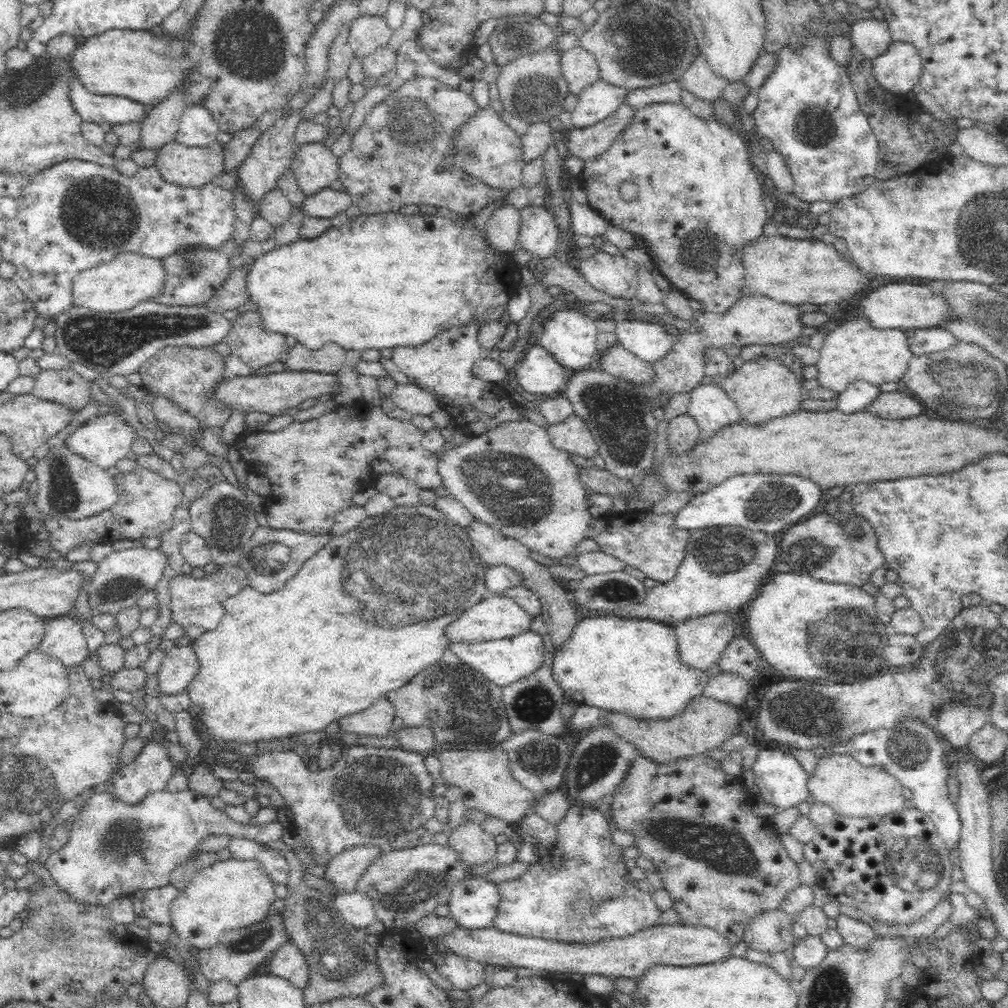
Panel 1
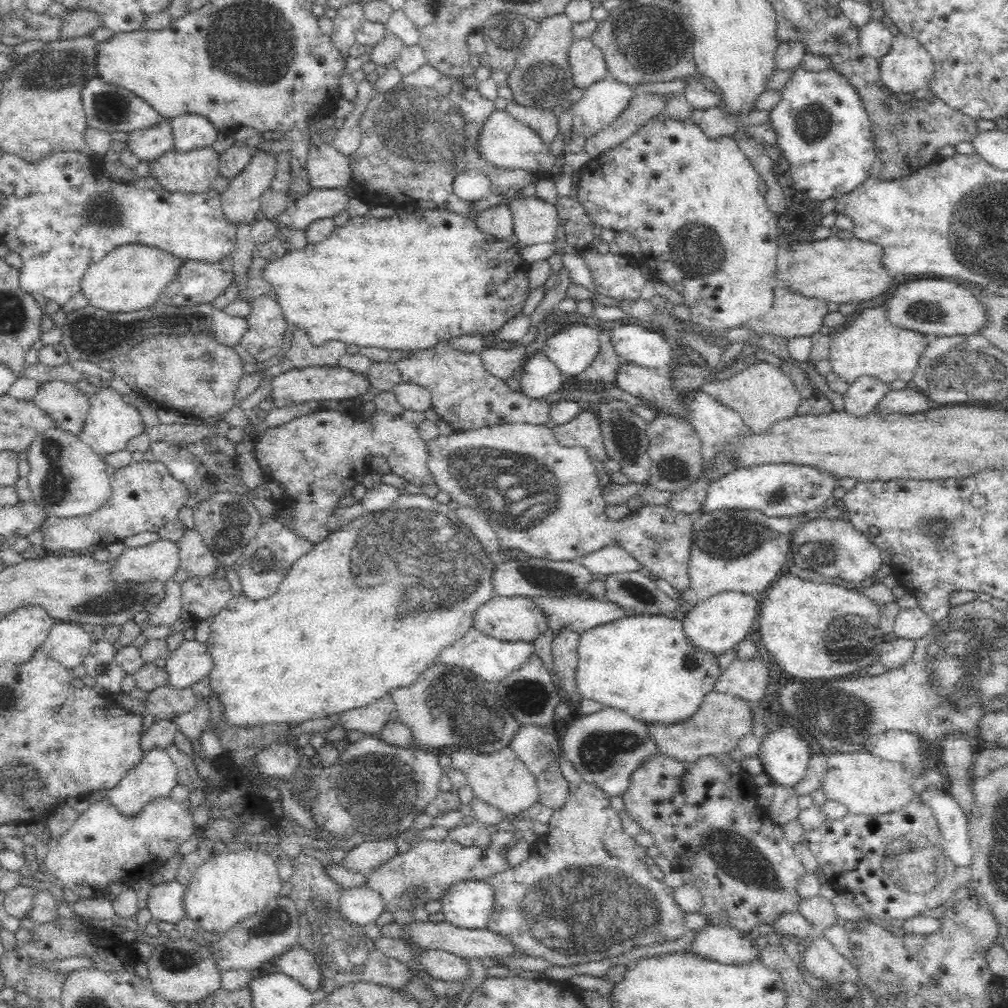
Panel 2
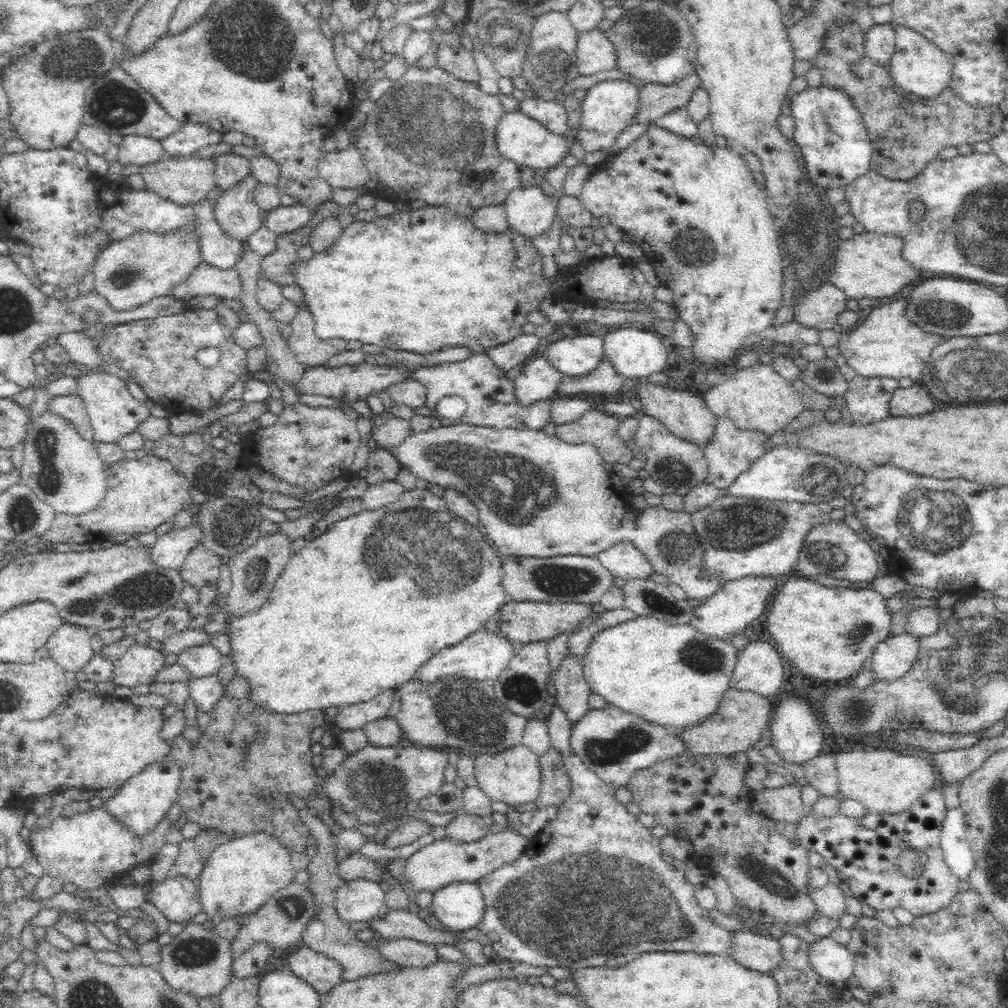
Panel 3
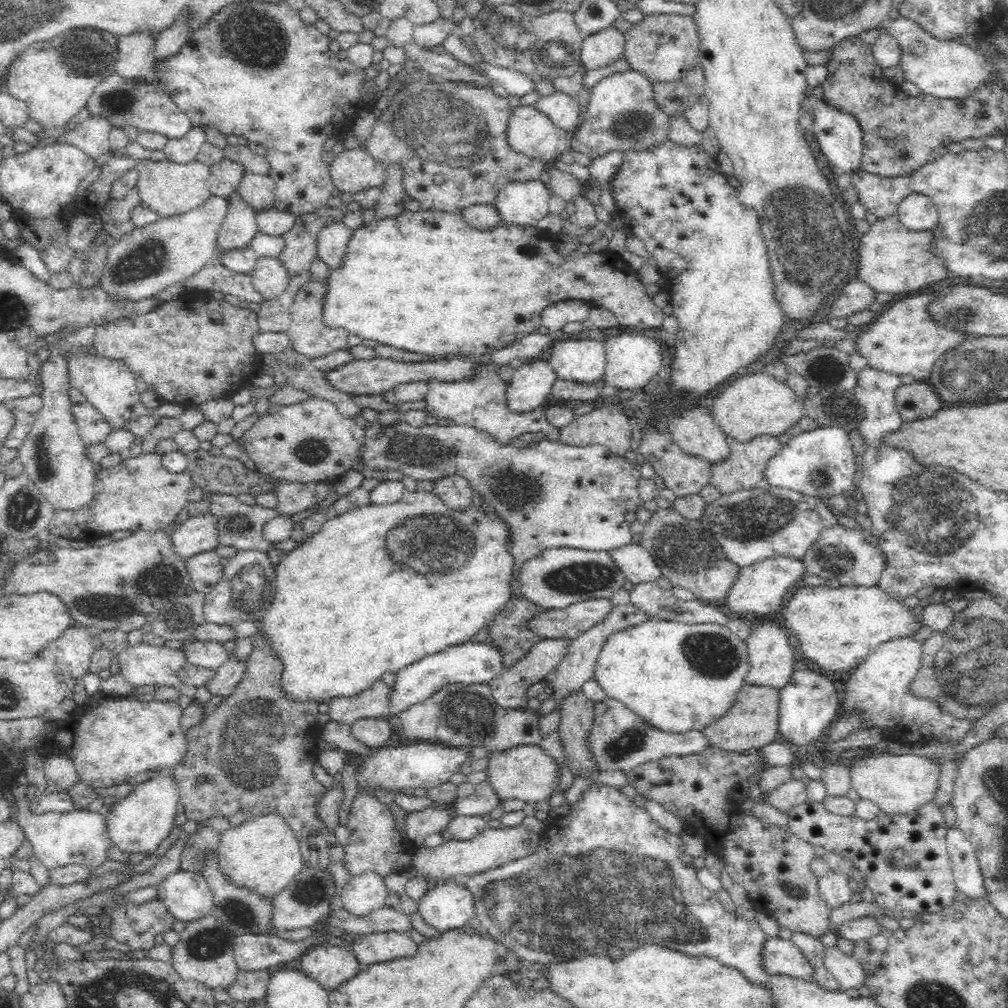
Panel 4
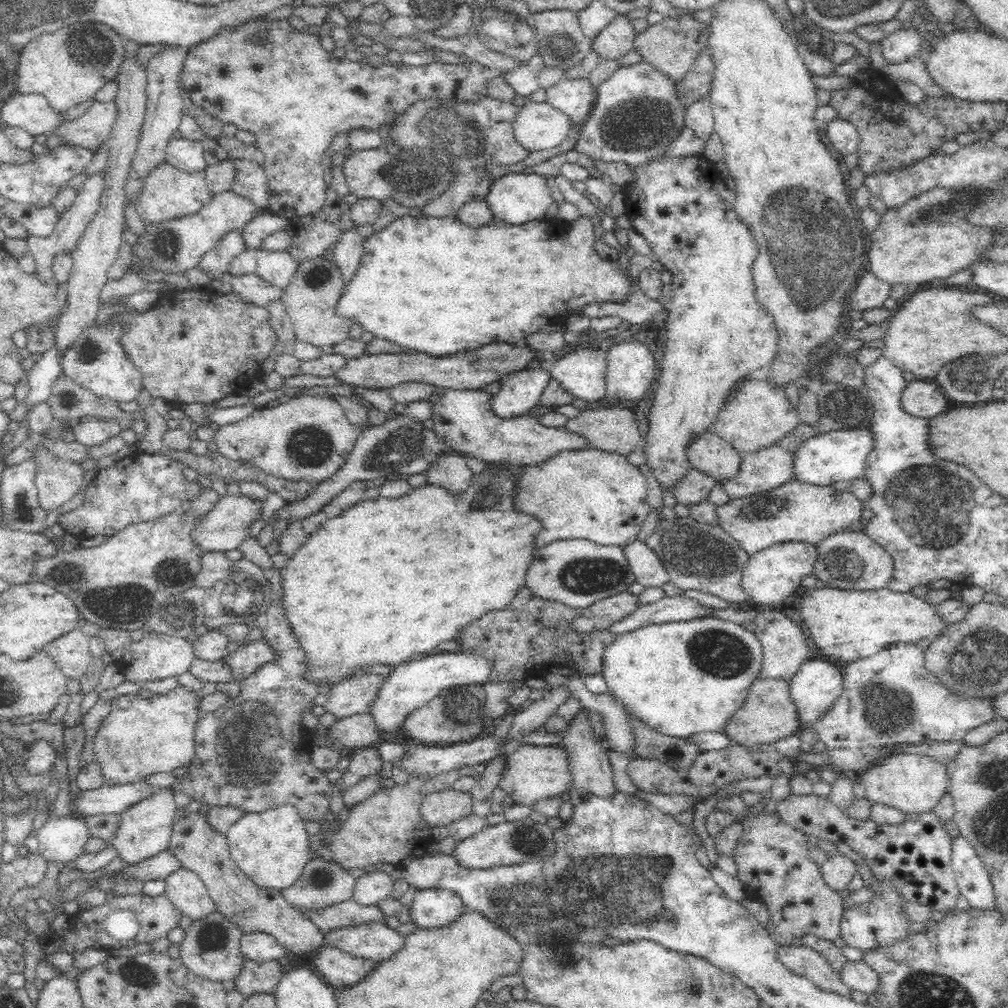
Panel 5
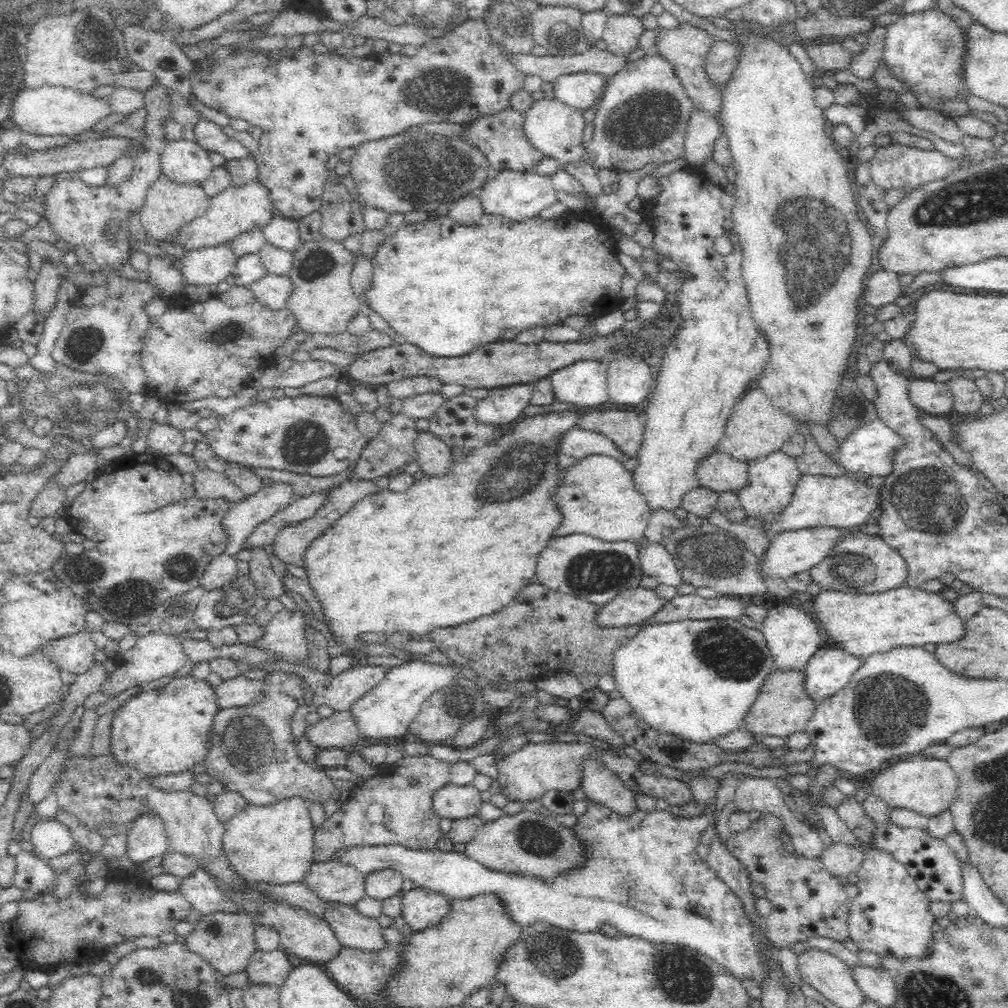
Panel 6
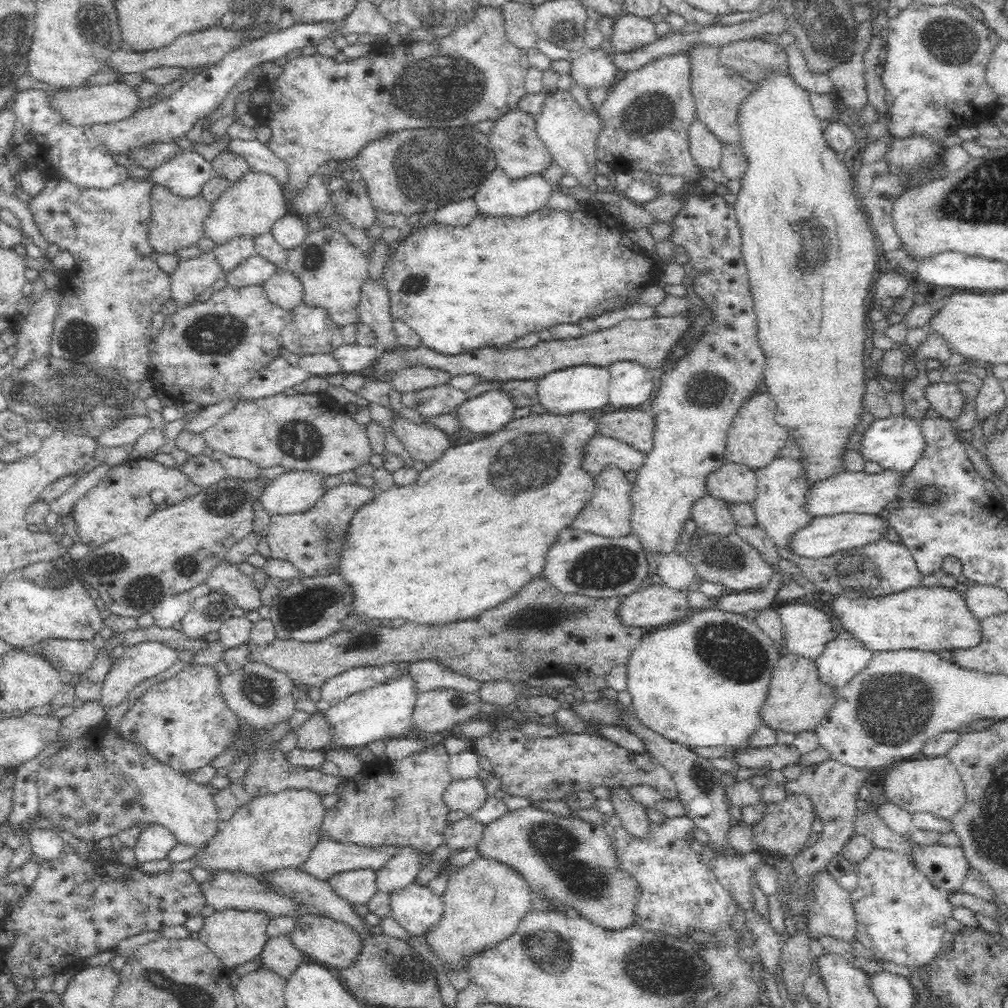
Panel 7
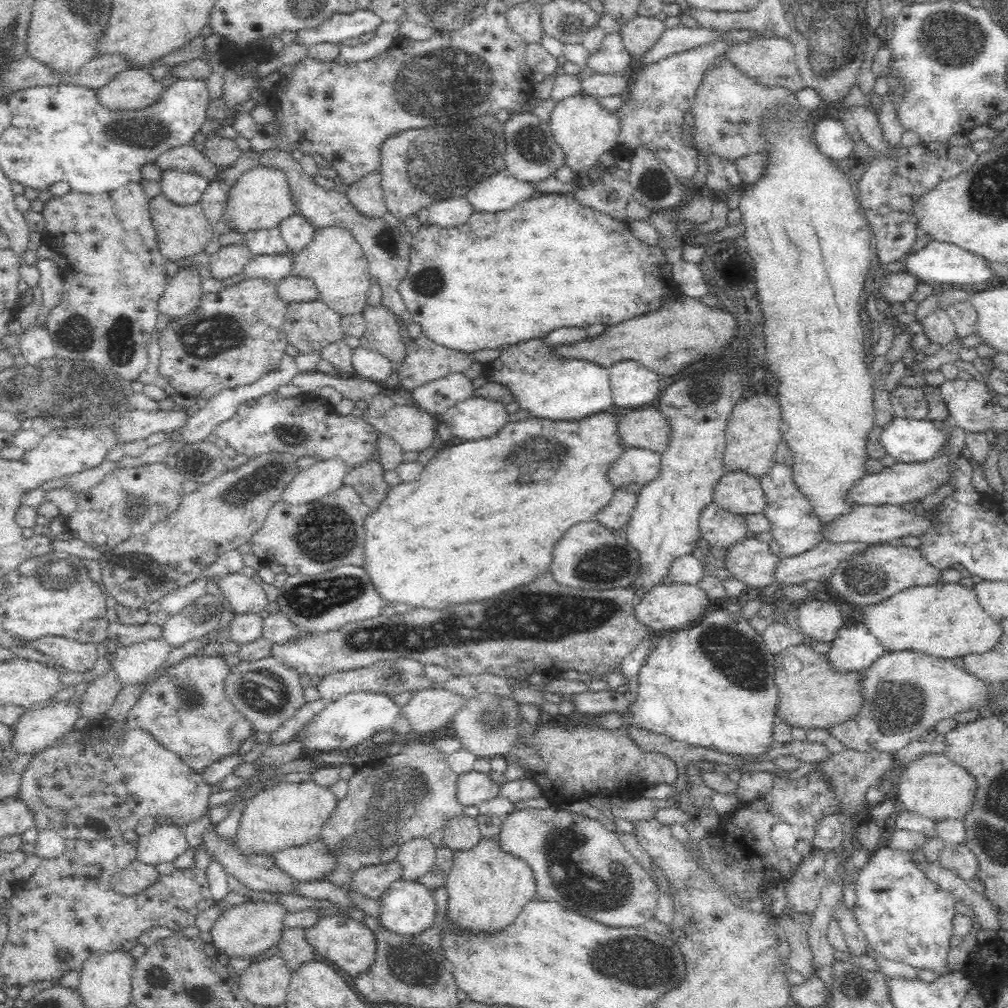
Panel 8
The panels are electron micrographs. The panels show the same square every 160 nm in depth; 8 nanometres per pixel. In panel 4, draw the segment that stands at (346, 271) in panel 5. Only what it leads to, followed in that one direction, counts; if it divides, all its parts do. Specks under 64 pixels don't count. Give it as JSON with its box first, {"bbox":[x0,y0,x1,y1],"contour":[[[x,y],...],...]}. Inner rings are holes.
{"bbox":[318,222,353,270],"contour":[[[343,222],[324,226],[318,234],[318,258],[329,270],[338,270],[344,264],[344,256],[353,230]]]}

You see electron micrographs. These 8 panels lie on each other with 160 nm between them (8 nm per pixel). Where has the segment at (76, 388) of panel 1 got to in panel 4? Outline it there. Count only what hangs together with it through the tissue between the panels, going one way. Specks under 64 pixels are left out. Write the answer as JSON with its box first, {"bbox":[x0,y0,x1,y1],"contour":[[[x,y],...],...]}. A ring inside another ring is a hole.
{"bbox":[71,402,116,445],"contour":[[[90,402],[71,404],[71,411],[78,427],[78,434],[86,445],[104,442],[116,428],[104,413],[96,410]]]}

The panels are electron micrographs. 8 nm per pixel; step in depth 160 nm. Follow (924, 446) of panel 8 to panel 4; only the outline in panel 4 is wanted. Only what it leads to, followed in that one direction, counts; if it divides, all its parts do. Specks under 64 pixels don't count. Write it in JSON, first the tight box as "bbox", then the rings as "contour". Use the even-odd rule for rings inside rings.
{"bbox":[766,426,856,499],"contour":[[[836,426],[816,428],[794,436],[783,445],[782,452],[772,456],[766,464],[766,482],[772,486],[786,487],[807,495],[828,499],[844,494],[853,484],[856,476],[856,452],[852,434]]]}

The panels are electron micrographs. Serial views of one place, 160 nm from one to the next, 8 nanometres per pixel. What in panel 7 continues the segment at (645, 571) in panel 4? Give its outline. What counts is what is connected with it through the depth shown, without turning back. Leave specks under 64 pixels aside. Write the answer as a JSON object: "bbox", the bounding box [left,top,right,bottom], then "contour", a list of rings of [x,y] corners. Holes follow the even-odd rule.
{"bbox":[655,554,697,591],"contour":[[[664,554],[655,558],[658,575],[669,588],[686,591],[696,581],[697,568],[683,554]]]}

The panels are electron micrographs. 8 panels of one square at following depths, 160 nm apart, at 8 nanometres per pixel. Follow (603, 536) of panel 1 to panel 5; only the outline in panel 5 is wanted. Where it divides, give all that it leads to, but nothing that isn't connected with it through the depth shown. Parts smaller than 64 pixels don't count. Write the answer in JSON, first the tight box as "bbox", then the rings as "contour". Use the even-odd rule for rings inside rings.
{"bbox":[645,516,750,605],"contour":[[[690,516],[662,519],[645,544],[658,554],[669,581],[683,591],[701,591],[719,597],[729,605],[750,600],[750,594],[741,586],[750,555],[738,540],[720,527],[701,524]]]}

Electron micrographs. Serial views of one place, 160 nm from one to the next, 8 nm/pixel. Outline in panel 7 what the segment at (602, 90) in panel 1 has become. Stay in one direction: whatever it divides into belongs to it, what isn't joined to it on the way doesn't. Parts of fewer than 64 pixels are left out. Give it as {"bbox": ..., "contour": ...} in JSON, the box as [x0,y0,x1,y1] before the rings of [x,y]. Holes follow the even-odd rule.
{"bbox":[598,53,704,184],"contour":[[[686,53],[662,56],[643,68],[627,72],[625,77],[613,86],[606,101],[599,106],[604,131],[598,137],[598,160],[607,163],[613,172],[645,170],[652,173],[678,176],[685,184],[696,184],[704,178],[704,172],[696,164],[689,149],[688,132],[695,118],[695,100],[691,92],[693,58]]]}

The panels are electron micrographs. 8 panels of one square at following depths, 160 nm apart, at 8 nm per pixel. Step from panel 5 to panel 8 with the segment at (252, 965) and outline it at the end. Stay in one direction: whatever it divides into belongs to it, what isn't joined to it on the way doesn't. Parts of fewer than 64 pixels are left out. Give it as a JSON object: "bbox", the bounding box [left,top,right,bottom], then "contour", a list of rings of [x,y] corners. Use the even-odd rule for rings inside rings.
{"bbox":[277,927,317,971],"contour":[[[285,927],[277,946],[291,971],[312,960],[317,953],[306,938],[306,929],[300,927]]]}

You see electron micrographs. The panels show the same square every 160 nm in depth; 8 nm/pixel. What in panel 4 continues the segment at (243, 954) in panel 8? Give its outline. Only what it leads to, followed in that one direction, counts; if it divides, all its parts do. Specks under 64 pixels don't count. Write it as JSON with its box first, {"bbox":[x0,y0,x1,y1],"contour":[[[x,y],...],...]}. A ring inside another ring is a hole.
{"bbox":[172,914,239,990],"contour":[[[212,914],[186,923],[179,932],[179,941],[172,947],[174,969],[182,979],[198,980],[212,990],[226,989],[234,982],[239,971],[233,949],[235,935]]]}

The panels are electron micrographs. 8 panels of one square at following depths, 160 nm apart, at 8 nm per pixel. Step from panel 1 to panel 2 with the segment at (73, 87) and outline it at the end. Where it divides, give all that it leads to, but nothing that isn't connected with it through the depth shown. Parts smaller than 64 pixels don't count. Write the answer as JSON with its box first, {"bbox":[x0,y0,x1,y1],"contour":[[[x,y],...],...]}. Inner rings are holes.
{"bbox":[82,77,166,134],"contour":[[[97,77],[90,80],[83,89],[82,99],[87,127],[104,130],[110,134],[113,132],[128,134],[133,131],[147,130],[161,126],[166,120],[146,100],[134,95],[120,84],[107,82],[104,78]]]}

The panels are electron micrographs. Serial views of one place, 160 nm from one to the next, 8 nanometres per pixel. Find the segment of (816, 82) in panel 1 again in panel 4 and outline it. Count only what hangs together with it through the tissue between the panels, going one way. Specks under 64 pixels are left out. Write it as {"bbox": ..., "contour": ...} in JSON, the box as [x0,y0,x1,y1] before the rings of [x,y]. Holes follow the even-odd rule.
{"bbox":[806,99,863,175],"contour":[[[812,99],[806,106],[806,111],[810,115],[810,121],[814,119],[814,124],[811,124],[811,130],[818,142],[820,152],[826,156],[828,170],[837,175],[858,171],[857,168],[863,147],[862,130],[858,121],[854,117],[850,117],[848,113],[842,113],[828,107],[828,104],[823,99]]]}

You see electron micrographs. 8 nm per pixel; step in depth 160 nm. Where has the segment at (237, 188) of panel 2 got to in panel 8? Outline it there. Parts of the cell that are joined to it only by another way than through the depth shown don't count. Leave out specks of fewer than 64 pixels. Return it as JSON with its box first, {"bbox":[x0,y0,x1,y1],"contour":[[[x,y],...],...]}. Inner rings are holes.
{"bbox":[158,268,204,322],"contour":[[[181,268],[158,299],[158,314],[166,316],[168,322],[190,314],[200,304],[204,293],[202,280],[196,269]]]}

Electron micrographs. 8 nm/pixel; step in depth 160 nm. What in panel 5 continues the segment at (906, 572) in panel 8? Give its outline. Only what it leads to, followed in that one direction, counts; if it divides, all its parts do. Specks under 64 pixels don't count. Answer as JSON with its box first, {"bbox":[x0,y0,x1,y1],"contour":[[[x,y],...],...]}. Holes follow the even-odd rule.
{"bbox":[813,530,895,591],"contour":[[[844,530],[818,544],[818,563],[813,574],[828,587],[841,590],[874,591],[887,588],[895,572],[894,558],[863,532]]]}

